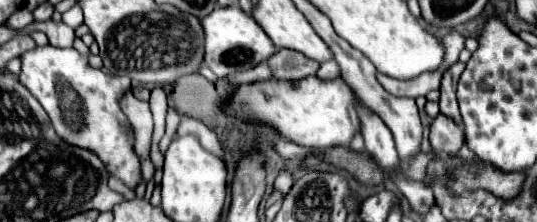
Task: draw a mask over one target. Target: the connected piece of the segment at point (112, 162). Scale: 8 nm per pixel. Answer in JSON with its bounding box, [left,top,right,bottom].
[19,45,141,187]

